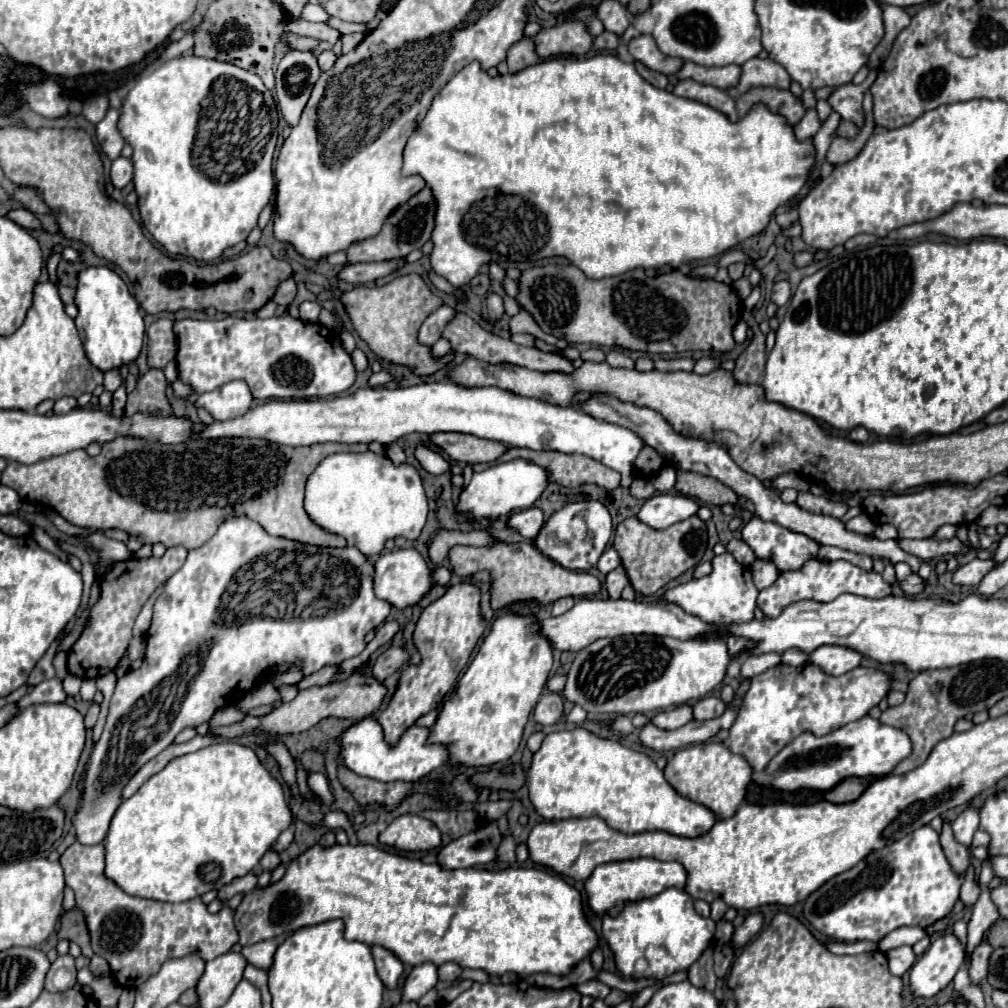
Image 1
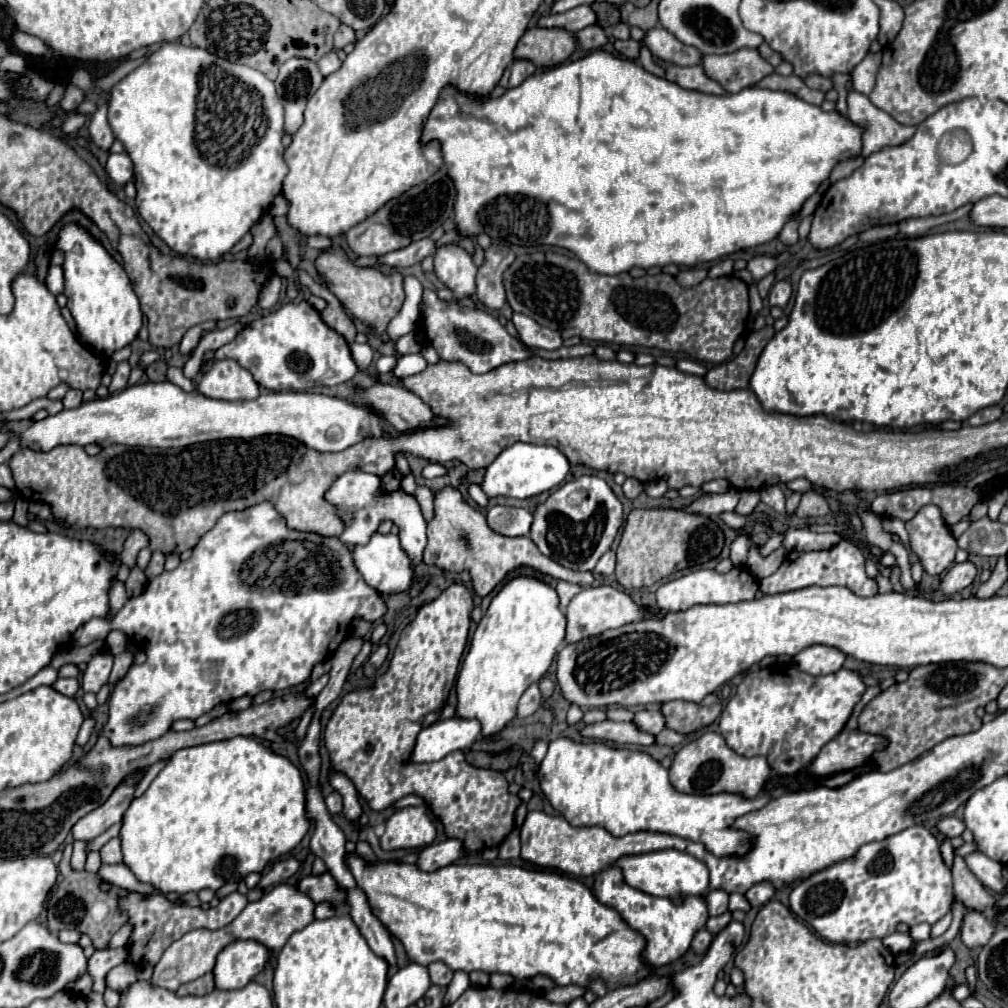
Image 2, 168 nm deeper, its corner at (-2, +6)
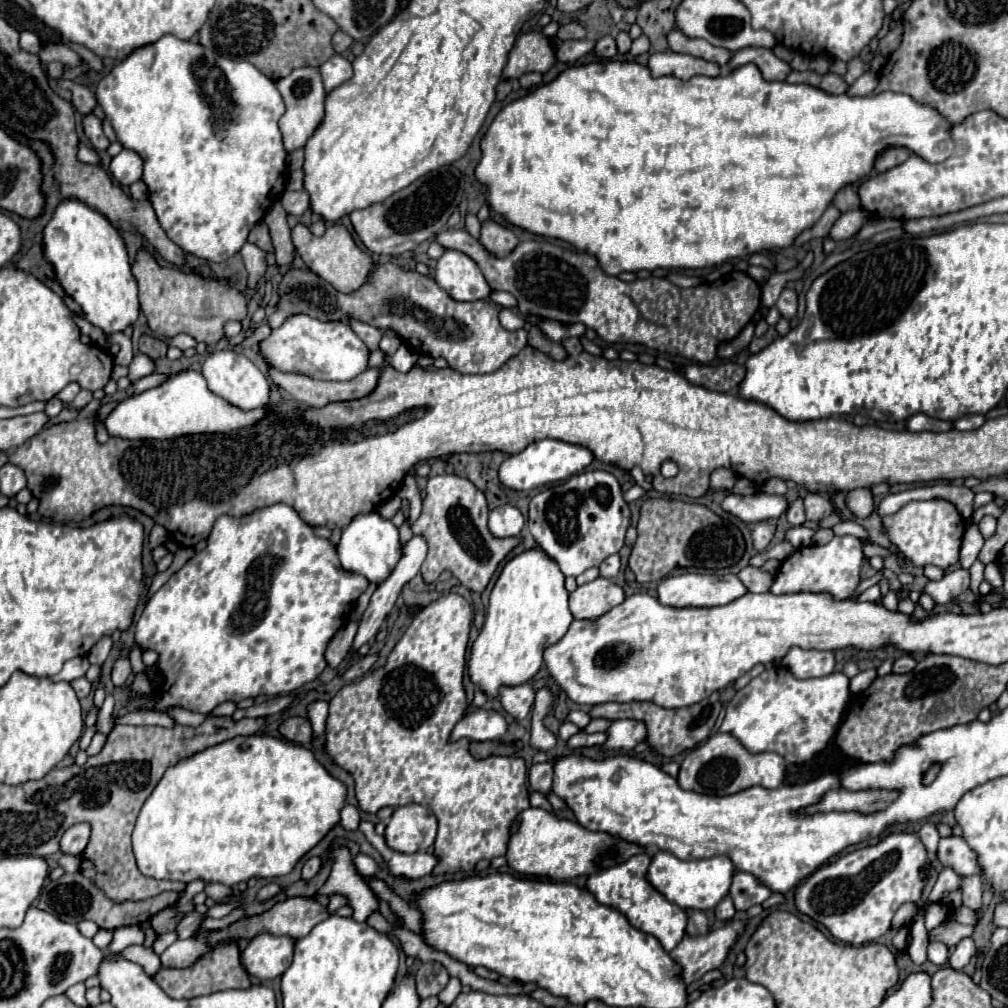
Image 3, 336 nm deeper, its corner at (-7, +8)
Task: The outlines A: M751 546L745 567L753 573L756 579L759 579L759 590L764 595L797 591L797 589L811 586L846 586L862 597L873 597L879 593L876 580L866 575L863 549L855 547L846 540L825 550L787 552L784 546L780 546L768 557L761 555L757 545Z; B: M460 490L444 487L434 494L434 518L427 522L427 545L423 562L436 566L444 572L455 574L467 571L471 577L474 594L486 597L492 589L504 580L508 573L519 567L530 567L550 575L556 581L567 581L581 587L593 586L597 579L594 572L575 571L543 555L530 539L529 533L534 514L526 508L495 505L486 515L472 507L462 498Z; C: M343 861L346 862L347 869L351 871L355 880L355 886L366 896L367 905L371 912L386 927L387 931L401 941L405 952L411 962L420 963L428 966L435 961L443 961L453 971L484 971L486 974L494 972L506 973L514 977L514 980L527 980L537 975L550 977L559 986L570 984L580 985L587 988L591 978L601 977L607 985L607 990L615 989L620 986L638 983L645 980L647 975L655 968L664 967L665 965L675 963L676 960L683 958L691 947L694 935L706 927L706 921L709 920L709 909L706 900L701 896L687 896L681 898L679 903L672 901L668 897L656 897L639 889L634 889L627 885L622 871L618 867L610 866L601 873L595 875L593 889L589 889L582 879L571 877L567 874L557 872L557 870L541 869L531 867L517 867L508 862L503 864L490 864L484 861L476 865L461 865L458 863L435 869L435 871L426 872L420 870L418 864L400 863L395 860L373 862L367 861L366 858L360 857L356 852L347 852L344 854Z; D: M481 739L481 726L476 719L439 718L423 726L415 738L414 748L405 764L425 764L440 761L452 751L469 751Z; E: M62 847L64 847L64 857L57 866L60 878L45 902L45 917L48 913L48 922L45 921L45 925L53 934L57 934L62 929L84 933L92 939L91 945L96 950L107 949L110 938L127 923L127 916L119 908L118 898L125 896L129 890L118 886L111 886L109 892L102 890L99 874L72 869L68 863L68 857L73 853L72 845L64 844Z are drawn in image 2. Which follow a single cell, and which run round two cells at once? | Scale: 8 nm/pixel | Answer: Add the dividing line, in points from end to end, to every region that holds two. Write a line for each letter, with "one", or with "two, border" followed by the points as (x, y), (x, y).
A: two, border (786, 551), (775, 571), (759, 580)
B: two, border (486, 515), (487, 524), (493, 530), (506, 536), (528, 536)
C: two, border (592, 889), (592, 893), (603, 904), (614, 909), (644, 939), (642, 960), (652, 970)
D: one
E: one

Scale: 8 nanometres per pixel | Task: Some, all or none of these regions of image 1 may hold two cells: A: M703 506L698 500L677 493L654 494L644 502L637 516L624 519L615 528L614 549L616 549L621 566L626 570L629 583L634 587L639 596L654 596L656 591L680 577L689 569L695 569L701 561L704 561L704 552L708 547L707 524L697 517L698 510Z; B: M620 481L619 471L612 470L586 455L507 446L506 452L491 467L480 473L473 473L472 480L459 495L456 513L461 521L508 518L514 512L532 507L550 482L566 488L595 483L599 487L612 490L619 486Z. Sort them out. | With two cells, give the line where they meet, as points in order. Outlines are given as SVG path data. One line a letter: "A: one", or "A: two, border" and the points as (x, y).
A: two, border (637, 516), (640, 521), (656, 529), (666, 528), (674, 522), (689, 516), (696, 516)
B: two, border (498, 461), (519, 456), (528, 458), (543, 466), (548, 471), (548, 478), (551, 481)

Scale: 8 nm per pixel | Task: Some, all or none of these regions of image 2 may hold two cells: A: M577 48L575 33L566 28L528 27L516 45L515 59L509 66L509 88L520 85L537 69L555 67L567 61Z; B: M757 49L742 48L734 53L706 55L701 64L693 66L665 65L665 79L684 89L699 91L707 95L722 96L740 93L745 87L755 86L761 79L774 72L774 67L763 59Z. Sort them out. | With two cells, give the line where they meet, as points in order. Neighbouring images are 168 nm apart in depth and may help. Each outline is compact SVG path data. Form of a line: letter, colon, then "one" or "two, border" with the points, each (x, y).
A: two, border (515, 58), (529, 59), (538, 68)
B: two, border (701, 64), (703, 72), (727, 93)

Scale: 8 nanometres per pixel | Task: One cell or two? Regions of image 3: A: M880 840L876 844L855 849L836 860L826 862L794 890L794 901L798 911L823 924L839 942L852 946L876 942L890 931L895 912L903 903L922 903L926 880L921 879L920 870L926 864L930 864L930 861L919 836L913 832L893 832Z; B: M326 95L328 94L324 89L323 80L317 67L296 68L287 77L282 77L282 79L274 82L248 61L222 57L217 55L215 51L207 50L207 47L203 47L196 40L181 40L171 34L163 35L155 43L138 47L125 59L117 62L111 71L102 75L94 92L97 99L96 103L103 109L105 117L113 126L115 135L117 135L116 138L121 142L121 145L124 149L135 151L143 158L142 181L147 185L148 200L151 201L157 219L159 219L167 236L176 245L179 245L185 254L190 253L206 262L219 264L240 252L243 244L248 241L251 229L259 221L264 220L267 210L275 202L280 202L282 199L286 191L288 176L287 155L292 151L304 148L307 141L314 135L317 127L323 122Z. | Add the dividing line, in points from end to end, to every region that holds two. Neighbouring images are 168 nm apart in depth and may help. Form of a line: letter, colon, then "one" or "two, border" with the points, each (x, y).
A: one
B: two, border (275, 82), (284, 104), (282, 115), (277, 121), (278, 129), (284, 149), (288, 153)

